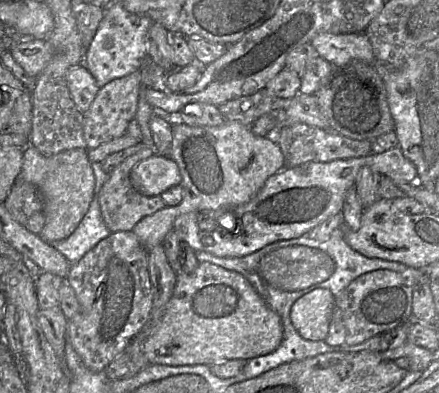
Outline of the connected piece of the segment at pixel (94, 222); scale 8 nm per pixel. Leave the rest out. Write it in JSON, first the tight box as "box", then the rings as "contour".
{"box":[49,162,111,264],"contour":[[[93,162],[91,165],[95,175],[95,188],[87,213],[68,238],[49,243],[72,264],[80,261],[87,252],[111,233],[103,220],[99,203],[100,190],[111,174],[103,170],[100,162]]]}

